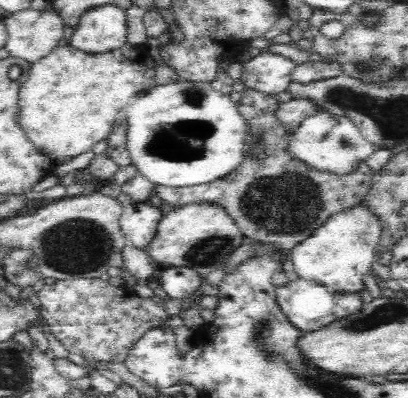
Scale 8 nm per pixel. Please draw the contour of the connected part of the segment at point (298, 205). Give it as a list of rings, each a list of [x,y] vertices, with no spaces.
[[[248,87],[241,92],[240,102],[237,103],[240,115],[246,120],[250,132],[254,134],[252,137],[255,143],[258,141],[257,134],[262,134],[260,137],[266,154],[266,163],[260,163],[256,155],[251,155],[247,151],[243,165],[234,174],[226,175],[225,179],[192,187],[158,185],[154,189],[156,195],[163,203],[174,208],[192,203],[221,205],[227,209],[246,238],[256,242],[273,243],[285,250],[291,250],[312,235],[312,232],[332,213],[350,209],[366,199],[375,175],[366,163],[362,163],[351,175],[336,177],[308,171],[302,162],[286,154],[286,145],[290,143],[294,133],[286,132],[286,129],[282,129],[275,120],[274,112],[278,104],[280,102],[275,96]]]

